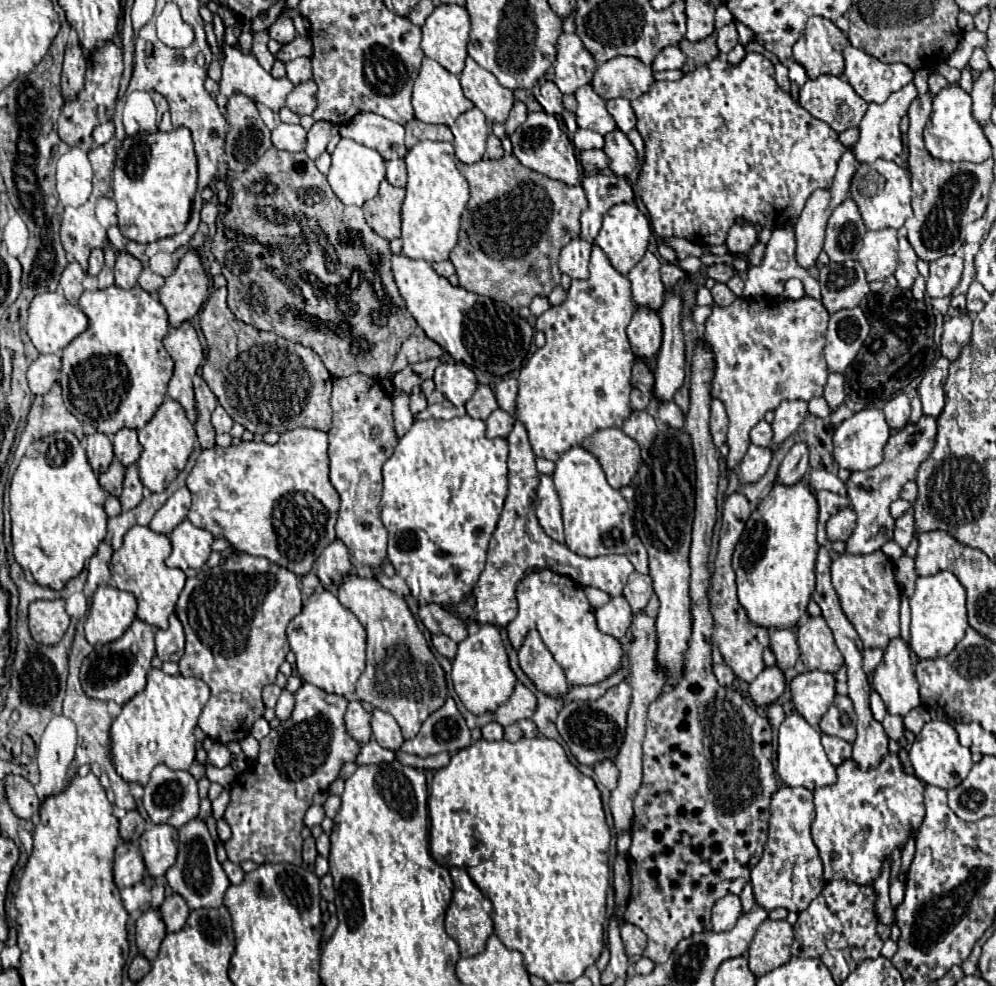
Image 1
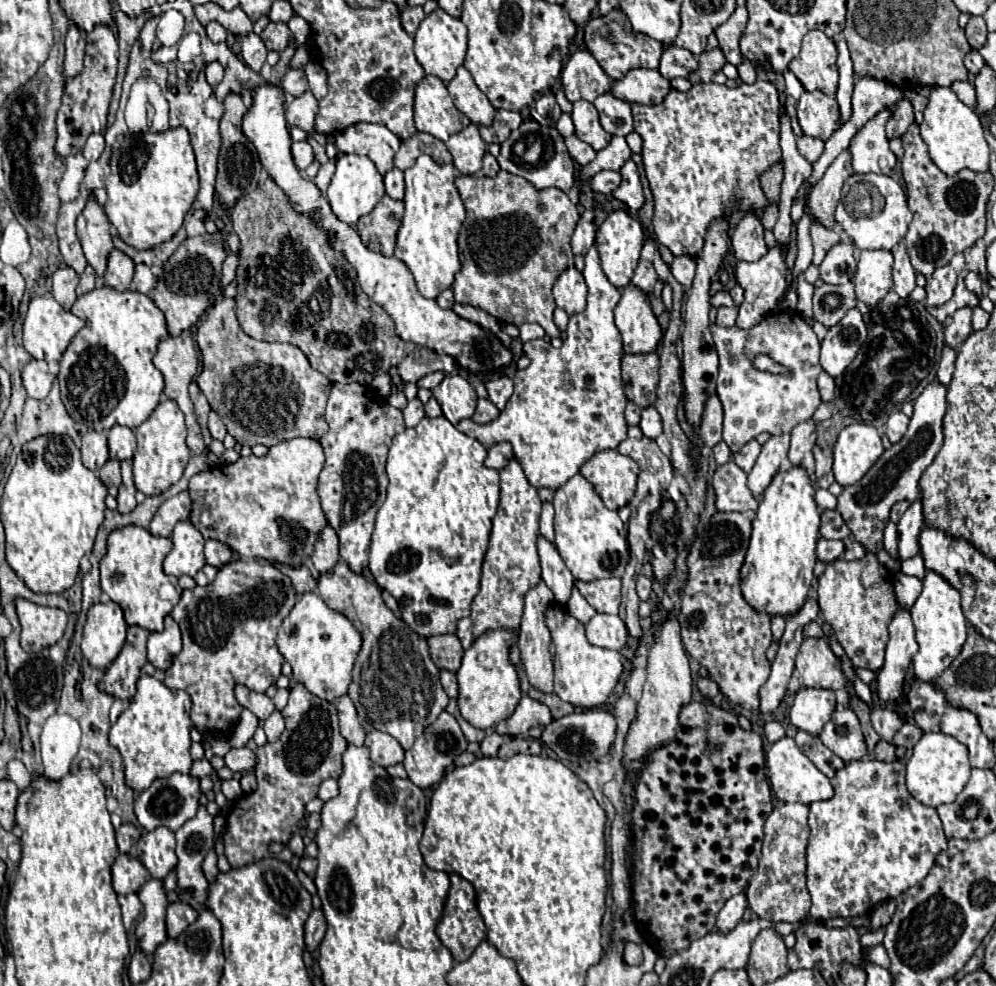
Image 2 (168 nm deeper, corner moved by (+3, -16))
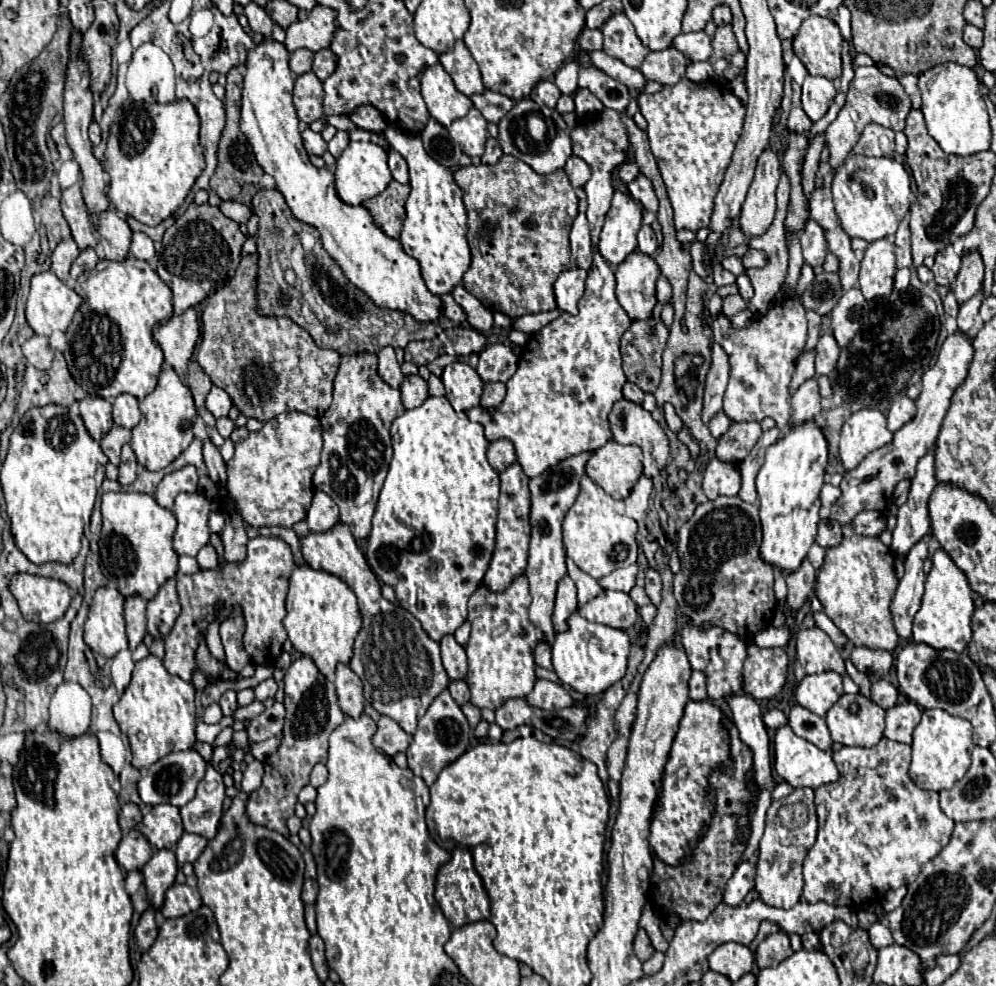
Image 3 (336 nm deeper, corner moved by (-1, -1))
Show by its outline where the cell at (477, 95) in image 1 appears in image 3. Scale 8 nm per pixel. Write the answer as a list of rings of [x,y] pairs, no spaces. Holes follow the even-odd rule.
[[[458,41],[458,45],[454,45],[454,51],[442,53],[440,63],[450,73],[450,77],[454,79],[454,85],[460,93],[464,93],[468,97],[476,95],[476,93],[484,93],[486,87],[482,83],[480,69],[478,69],[476,61],[470,57],[470,51],[466,49],[464,41]]]

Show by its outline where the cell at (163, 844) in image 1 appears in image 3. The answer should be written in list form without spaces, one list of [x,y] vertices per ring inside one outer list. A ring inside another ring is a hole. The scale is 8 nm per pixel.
[[[156,805],[138,823],[138,831],[144,833],[154,849],[172,849],[182,837],[180,811],[174,805]]]

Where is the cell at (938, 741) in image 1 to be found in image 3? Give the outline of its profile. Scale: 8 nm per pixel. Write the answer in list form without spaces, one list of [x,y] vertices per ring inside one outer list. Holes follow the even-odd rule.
[[[942,709],[924,711],[920,725],[914,729],[910,779],[922,789],[938,793],[944,789],[952,789],[954,783],[960,781],[970,769],[972,749],[974,749],[974,733],[970,721],[952,717]]]

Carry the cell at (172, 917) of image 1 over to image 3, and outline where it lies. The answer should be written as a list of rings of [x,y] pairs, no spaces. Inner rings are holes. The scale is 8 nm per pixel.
[[[174,883],[166,891],[166,901],[162,907],[162,915],[166,919],[182,917],[190,911],[195,911],[202,906],[202,899],[196,888],[187,884]]]

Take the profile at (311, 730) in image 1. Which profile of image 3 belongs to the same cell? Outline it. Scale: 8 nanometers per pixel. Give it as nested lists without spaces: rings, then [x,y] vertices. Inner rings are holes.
[[[300,657],[296,659],[290,669],[286,669],[284,675],[284,707],[286,707],[286,725],[284,725],[284,733],[282,733],[282,743],[280,747],[268,755],[268,759],[264,761],[264,781],[262,787],[252,791],[246,803],[246,815],[254,825],[262,825],[268,827],[284,837],[290,837],[288,827],[286,827],[286,819],[294,815],[294,805],[298,801],[298,793],[304,785],[308,785],[310,781],[310,771],[316,763],[326,763],[328,761],[328,737],[330,733],[342,725],[342,709],[338,707],[338,697],[336,697],[336,687],[334,683],[330,683],[312,663],[310,657]]]

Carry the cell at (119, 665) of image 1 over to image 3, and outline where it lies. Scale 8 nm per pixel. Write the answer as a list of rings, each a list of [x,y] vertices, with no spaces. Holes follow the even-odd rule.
[[[128,597],[124,605],[126,617],[126,631],[128,631],[128,645],[134,651],[146,635],[146,601],[142,597]]]

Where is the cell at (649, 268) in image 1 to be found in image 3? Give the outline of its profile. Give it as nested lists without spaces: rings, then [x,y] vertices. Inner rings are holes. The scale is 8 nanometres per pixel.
[[[644,223],[640,227],[640,233],[638,233],[638,251],[644,253],[644,255],[650,255],[650,257],[654,257],[656,251],[658,251],[658,241],[656,241],[654,231],[652,231],[652,227],[648,223]]]

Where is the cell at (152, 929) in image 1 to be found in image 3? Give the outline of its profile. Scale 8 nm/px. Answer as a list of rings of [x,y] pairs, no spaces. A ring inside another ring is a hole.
[[[168,849],[156,851],[152,859],[144,865],[142,875],[144,875],[148,901],[150,901],[150,907],[154,907],[156,911],[162,909],[166,889],[174,885],[176,873],[178,873],[178,867],[176,867],[174,851],[168,851]]]

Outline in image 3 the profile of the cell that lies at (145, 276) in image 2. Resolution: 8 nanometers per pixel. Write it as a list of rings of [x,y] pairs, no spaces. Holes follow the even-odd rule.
[[[134,233],[132,235],[132,245],[130,245],[130,255],[140,259],[140,261],[150,261],[154,257],[152,239],[144,233]]]

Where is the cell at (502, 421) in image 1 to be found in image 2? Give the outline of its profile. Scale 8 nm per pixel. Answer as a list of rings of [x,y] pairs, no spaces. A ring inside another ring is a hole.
[[[500,442],[500,444],[494,444],[494,446],[488,450],[488,458],[486,458],[484,464],[486,464],[488,468],[502,470],[512,458],[514,458],[512,446],[510,446],[508,442]]]

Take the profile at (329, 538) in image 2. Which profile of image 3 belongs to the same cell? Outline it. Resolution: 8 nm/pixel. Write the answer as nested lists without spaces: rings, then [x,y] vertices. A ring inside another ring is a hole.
[[[316,491],[312,505],[308,509],[308,517],[306,517],[310,533],[326,533],[326,531],[334,529],[338,525],[338,521],[340,521],[338,505],[326,493]]]

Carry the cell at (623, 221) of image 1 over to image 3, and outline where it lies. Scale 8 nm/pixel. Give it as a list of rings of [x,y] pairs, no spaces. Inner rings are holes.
[[[620,191],[614,193],[612,207],[600,233],[600,253],[612,265],[620,265],[630,253],[636,251],[638,229],[642,225],[642,207]]]

